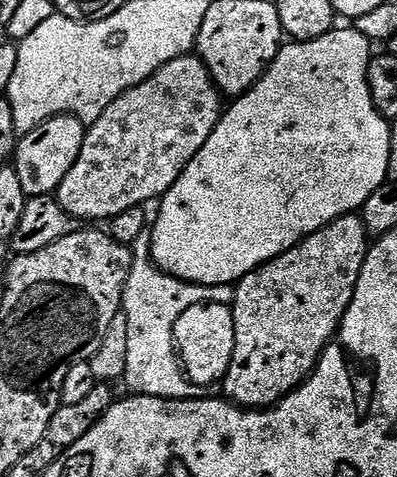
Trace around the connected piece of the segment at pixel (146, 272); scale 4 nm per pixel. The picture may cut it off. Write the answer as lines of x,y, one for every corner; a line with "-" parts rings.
144,230
135,240
131,248
133,251
133,263
131,272
127,276
125,291
121,297
121,308
123,311
123,322
125,318
125,382
130,386
133,394
143,396
155,396
156,398
203,398
207,390
204,386
192,386
181,374
181,366
175,357
173,345
173,329
176,321
183,312
196,305
205,303
229,306
233,301
235,293
233,286
197,286
194,282
184,282
178,278
172,278
164,274
153,262
151,252
152,233

